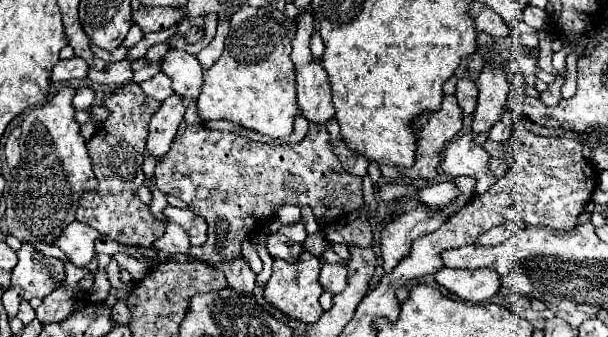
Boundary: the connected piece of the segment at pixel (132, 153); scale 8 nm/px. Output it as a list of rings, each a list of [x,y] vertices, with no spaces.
[[[128,83],[120,91],[116,91],[110,99],[106,99],[104,105],[110,109],[110,117],[100,125],[96,135],[88,141],[88,153],[92,157],[92,167],[94,167],[98,187],[92,191],[86,191],[82,195],[78,211],[76,211],[76,221],[94,227],[98,233],[108,235],[124,245],[146,245],[148,247],[156,239],[160,239],[166,229],[166,225],[162,221],[158,221],[150,213],[150,207],[144,205],[138,197],[138,187],[146,179],[144,171],[142,171],[142,161],[144,161],[144,149],[146,149],[146,139],[148,139],[148,123],[150,123],[152,115],[160,109],[162,103],[156,101],[154,97],[146,95],[138,83]]]

